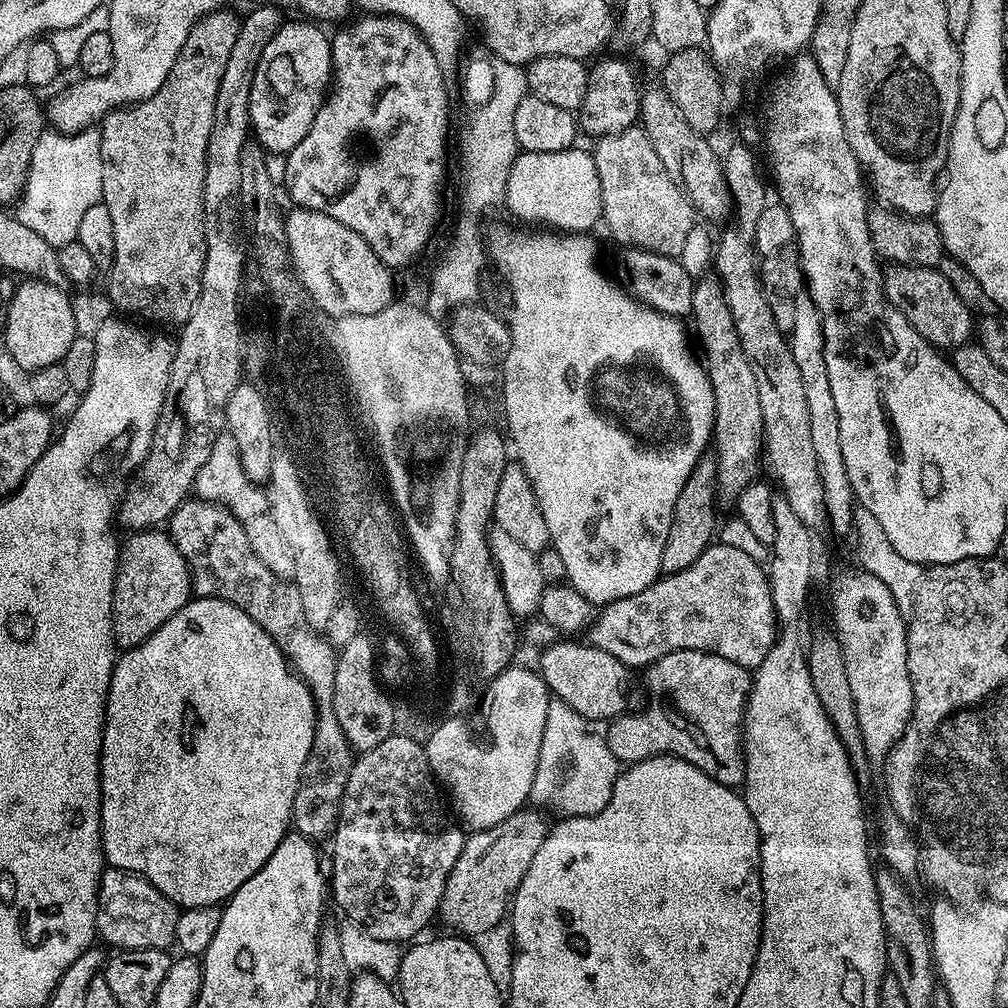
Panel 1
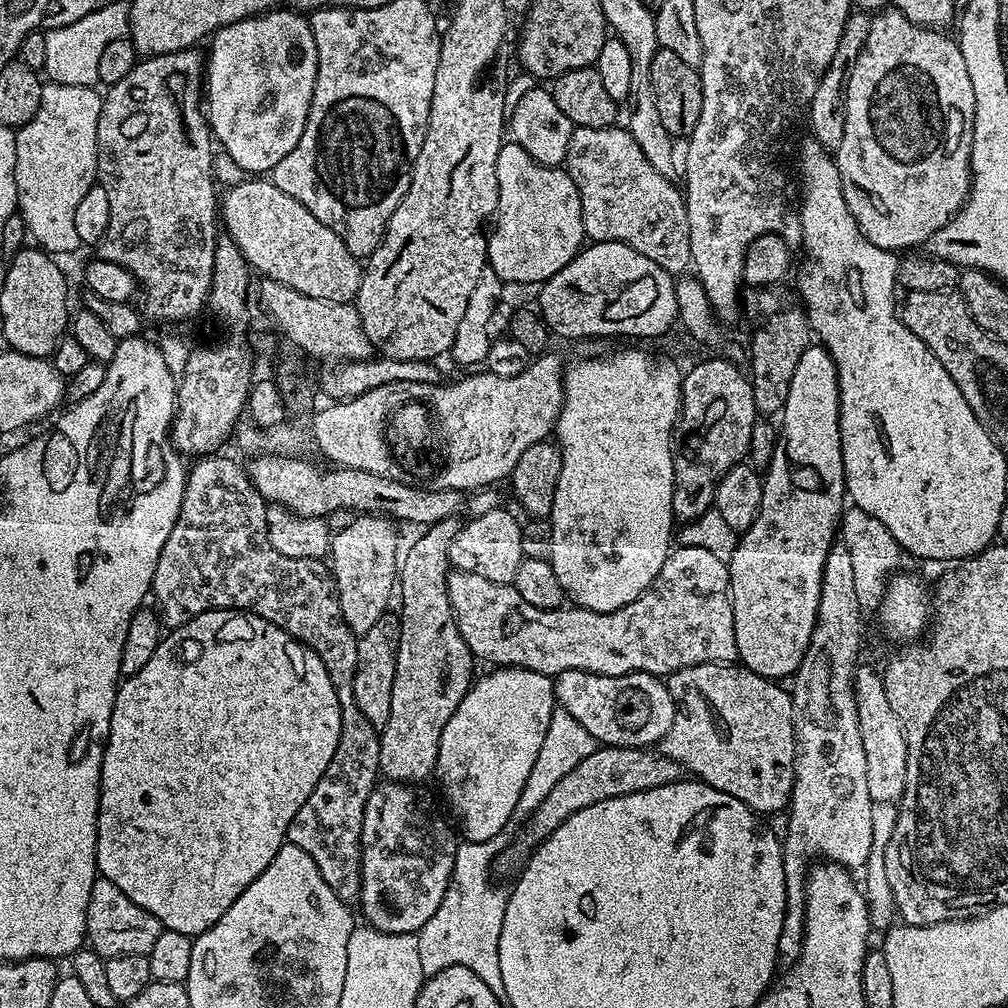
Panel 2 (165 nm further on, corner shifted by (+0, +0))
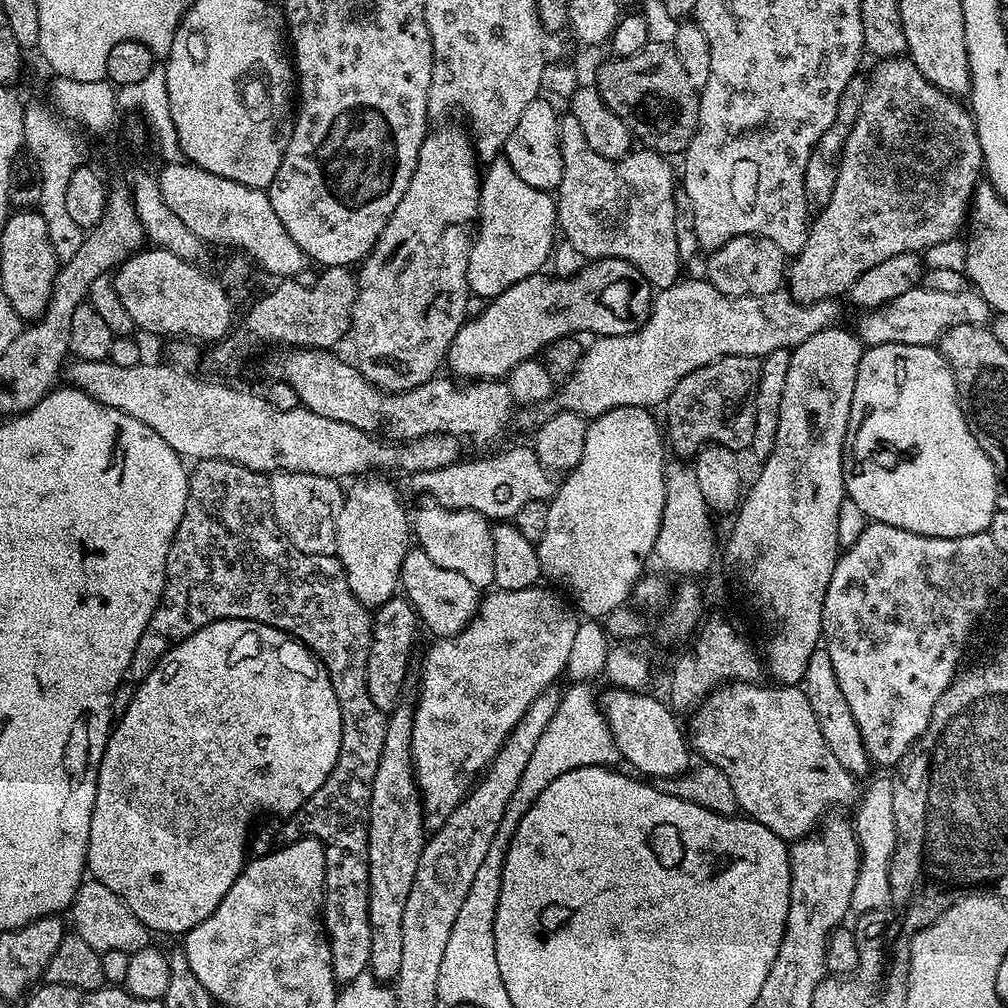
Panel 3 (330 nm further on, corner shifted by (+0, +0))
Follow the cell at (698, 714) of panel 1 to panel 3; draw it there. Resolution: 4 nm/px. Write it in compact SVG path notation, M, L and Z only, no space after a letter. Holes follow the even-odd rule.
M734 682L709 693L700 708L691 715L692 732L690 728L690 744L694 749L695 755L696 752L700 755L699 759L701 761L718 766L718 770L722 770L722 774L726 774L726 778L730 778L730 786L734 790L737 809L747 819L757 820L762 826L766 826L766 830L778 834L778 838L782 838L785 842L795 842L803 840L809 832L813 831L826 814L824 813L825 810L830 809L834 804L855 805L858 800L858 788L856 792L858 780L857 777L850 775L840 765L838 758L834 758L834 754L830 754L830 746L826 746L826 738L822 738L822 729L818 727L818 718L814 718L814 709L810 707L810 698L806 698L803 687L771 686L772 688L763 688L762 685L763 683L760 682L751 684Z

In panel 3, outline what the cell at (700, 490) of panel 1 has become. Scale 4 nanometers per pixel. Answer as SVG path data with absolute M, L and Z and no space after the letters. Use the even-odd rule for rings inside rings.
M724 356L721 360L710 362L682 378L670 394L666 405L668 428L666 424L666 444L671 455L676 458L692 458L705 444L721 444L733 450L751 449L754 438L754 398L760 377L759 356Z

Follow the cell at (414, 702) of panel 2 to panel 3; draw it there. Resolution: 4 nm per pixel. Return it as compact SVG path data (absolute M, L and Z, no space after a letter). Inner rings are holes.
M401 706L388 716L386 742L382 746L382 758L378 758L378 774L374 774L374 786L370 794L368 811L368 869L370 870L370 962L368 967L379 982L395 981L402 963L402 913L406 910L406 898L410 898L410 886L414 886L414 874L418 870L418 858L426 843L426 813L420 798L412 766L412 713L413 709Z

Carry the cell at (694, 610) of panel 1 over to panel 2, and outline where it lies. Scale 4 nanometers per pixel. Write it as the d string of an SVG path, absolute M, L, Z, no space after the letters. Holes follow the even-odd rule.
M673 547L666 562L662 562L662 570L658 570L658 578L634 602L613 612L595 612L579 606L559 610L530 606L511 584L490 582L482 574L459 570L449 571L448 597L452 617L466 646L477 661L485 660L488 666L529 668L551 678L566 670L586 670L603 676L648 672L667 678L686 666L730 664L737 659L732 599L728 597L728 566L725 560L701 548Z

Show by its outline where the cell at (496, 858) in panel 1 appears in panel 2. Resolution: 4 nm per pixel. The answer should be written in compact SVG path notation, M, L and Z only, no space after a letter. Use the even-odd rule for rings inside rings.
M598 746L594 754L582 758L562 782L557 782L554 790L537 806L535 812L527 817L524 833L516 841L509 843L501 851L499 863L520 866L527 861L530 853L554 830L578 810L594 806L594 802L606 802L606 798L622 798L626 794L638 794L642 790L654 790L658 786L670 786L685 779L684 767L674 758L666 758L655 747L646 748L610 748ZM512 844L512 845L511 845Z

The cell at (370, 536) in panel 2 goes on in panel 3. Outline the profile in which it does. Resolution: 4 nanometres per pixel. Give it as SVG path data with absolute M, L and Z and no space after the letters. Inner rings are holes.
M364 474L353 479L352 492L344 497L342 514L338 514L338 530L336 531L335 555L342 562L346 578L350 582L350 590L362 602L364 607L375 610L397 595L400 588L400 571L406 554L410 551L410 516L404 513L398 497L380 474Z

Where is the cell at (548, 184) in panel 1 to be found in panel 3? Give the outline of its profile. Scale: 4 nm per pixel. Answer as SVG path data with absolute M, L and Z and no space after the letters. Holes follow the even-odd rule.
M502 154L487 161L480 181L478 231L475 233L472 249L468 255L469 293L473 297L491 298L514 286L514 282L522 282L526 278L537 275L552 252L552 243L555 242L556 236L558 240L556 201L553 193L534 190L534 186L522 182L522 178L514 174L514 166L510 166L510 162Z

